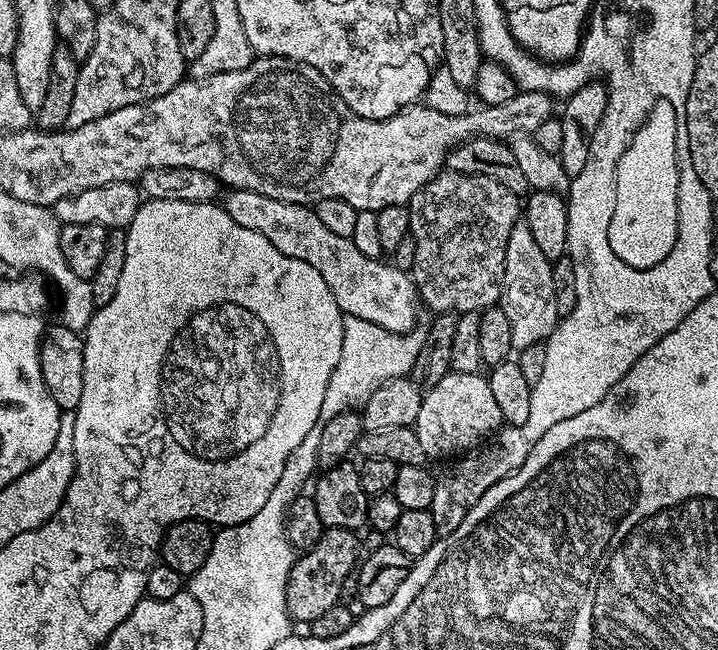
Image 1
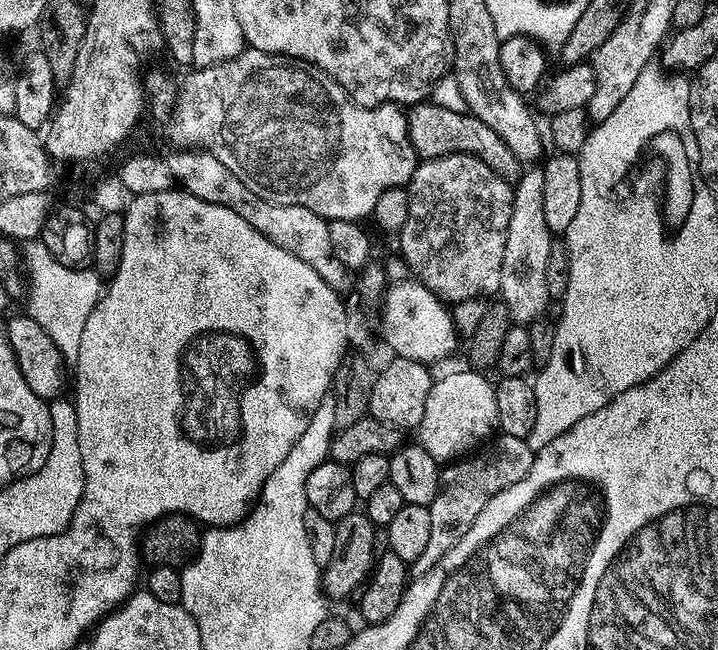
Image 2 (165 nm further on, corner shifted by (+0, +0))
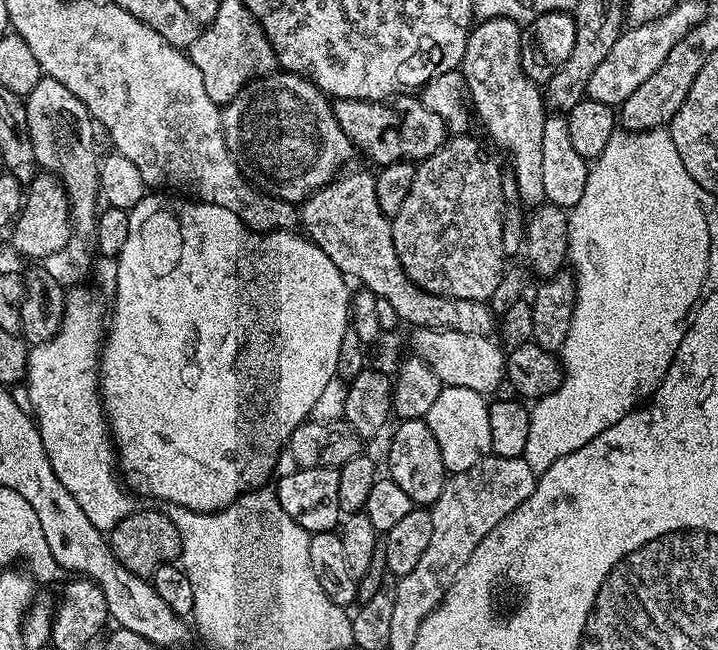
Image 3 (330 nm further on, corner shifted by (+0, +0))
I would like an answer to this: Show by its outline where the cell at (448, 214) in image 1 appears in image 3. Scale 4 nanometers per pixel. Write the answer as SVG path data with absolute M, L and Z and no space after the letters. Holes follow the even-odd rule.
M455 136L445 140L438 151L416 164L410 194L406 194L402 210L391 217L394 250L398 254L398 262L402 262L402 270L422 290L455 300L488 302L506 271L506 255L502 246L502 168L484 153L478 141L468 136Z

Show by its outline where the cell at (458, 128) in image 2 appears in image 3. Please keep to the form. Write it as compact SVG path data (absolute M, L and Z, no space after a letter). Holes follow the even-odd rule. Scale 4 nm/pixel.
M401 94L390 100L336 100L338 122L352 137L352 143L376 163L393 164L399 160L419 162L434 154L449 139L450 129L442 117L424 105L423 99Z

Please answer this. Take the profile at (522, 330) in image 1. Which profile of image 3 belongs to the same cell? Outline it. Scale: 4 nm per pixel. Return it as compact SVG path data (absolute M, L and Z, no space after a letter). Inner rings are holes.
M490 18L480 20L468 33L466 54L462 71L470 104L476 107L482 123L488 127L492 140L496 144L505 144L512 155L511 173L516 175L518 194L524 206L539 206L545 203L542 190L542 126L546 115L546 105L541 85L526 78L526 70L522 70L522 46L520 45L521 25L510 18Z

